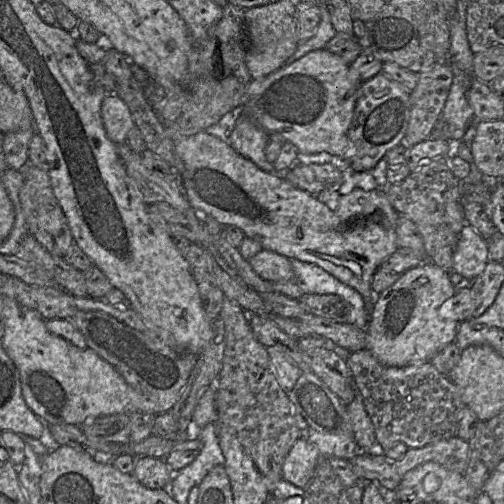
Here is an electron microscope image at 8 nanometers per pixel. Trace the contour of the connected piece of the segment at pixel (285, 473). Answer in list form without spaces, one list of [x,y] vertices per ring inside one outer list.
[[[300,438],[291,448],[282,467],[282,479],[306,489],[320,461],[320,452],[315,444]]]

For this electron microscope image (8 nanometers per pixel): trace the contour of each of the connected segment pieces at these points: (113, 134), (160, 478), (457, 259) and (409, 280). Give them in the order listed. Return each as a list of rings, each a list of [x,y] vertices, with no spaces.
[[[107,94],[101,105],[101,116],[106,134],[115,144],[127,142],[130,130],[135,126],[127,104],[115,94]]]
[[[151,456],[135,457],[133,475],[149,489],[163,489],[171,482],[174,473],[165,462]]]
[[[465,224],[453,254],[453,271],[466,279],[476,279],[489,262],[487,241]]]
[[[426,261],[401,274],[393,285],[376,295],[366,329],[366,349],[382,365],[405,367],[431,362],[441,349],[455,342],[460,322],[444,317],[443,313],[444,302],[456,294],[449,274]]]

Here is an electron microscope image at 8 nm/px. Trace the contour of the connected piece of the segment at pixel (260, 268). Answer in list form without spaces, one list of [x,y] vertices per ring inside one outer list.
[[[263,249],[250,260],[252,269],[265,281],[275,283],[294,280],[290,259],[270,250]]]

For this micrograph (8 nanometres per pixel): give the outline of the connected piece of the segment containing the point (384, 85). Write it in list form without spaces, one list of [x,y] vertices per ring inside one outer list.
[[[382,72],[364,81],[357,91],[352,123],[348,130],[351,157],[344,159],[357,172],[371,171],[387,151],[404,143],[410,119],[410,91]]]

